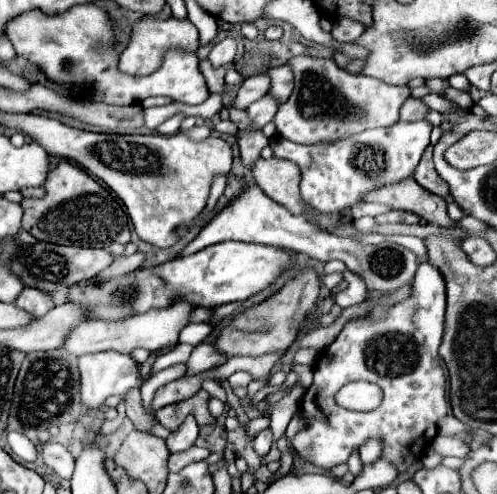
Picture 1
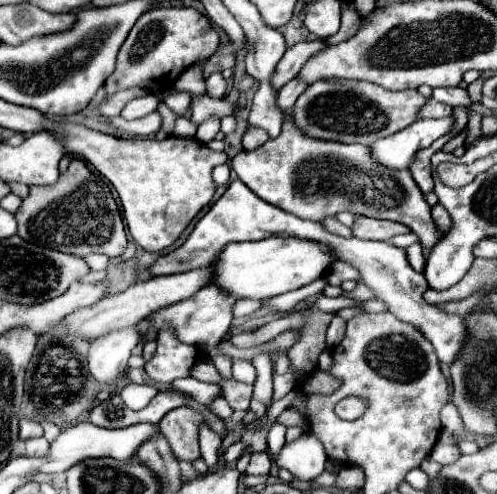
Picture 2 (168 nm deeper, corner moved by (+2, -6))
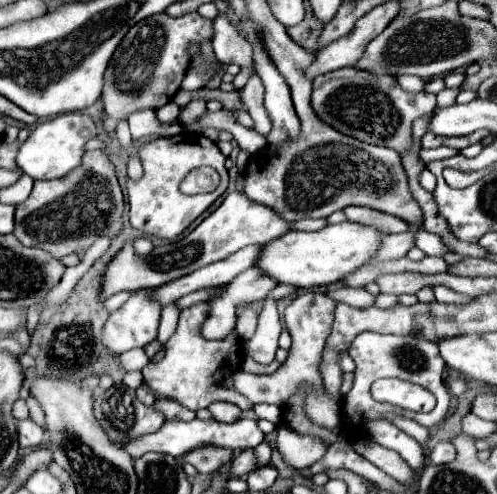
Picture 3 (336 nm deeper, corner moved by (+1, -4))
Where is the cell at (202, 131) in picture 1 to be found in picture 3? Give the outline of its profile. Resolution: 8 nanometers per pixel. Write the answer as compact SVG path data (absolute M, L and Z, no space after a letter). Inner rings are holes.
M80 112L60 114L60 116L56 116L52 120L46 120L44 124L40 124L32 130L28 140L18 150L16 164L28 176L32 176L34 180L62 178L62 176L66 176L68 172L72 172L74 168L80 166L86 142L96 138L96 136L98 136L98 128L96 128L96 124L90 116L80 114Z

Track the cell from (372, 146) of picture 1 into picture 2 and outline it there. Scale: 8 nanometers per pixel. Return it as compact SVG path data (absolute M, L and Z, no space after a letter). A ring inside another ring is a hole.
M453 118L441 120L417 120L411 126L391 134L389 138L381 138L369 146L371 158L381 166L393 170L407 170L417 154L417 150L429 148L439 136L445 136L453 126Z

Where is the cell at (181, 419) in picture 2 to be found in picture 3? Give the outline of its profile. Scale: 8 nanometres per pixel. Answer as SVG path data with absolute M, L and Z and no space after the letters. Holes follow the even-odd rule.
M206 446L206 448L198 448L196 452L186 454L182 460L190 462L200 474L214 474L232 460L232 450Z

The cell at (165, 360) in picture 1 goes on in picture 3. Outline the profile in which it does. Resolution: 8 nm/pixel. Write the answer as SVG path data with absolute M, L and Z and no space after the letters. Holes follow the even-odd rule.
M150 288L134 292L120 310L110 314L104 326L104 346L116 356L132 348L144 348L158 334L160 312L162 306L152 300Z

